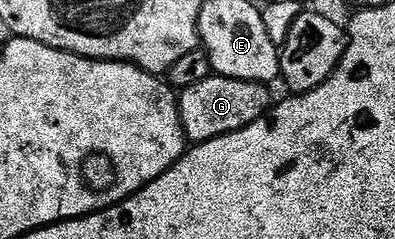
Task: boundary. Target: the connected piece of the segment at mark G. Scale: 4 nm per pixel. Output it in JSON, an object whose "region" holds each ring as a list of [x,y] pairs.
{"region":[[[216,73],[199,81],[199,85],[184,88],[180,92],[177,108],[181,114],[186,140],[193,145],[206,143],[266,118],[271,110],[269,91],[270,88],[266,84],[239,81]]]}

